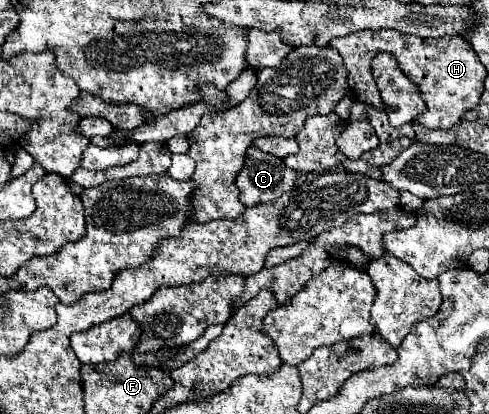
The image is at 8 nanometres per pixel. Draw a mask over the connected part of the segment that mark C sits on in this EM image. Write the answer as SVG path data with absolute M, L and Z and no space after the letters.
M249 147L245 155L245 165L241 173L237 173L235 185L241 191L241 203L245 207L255 207L259 203L275 201L283 193L291 191L295 179L295 171L289 169L283 159L277 159L257 147Z

